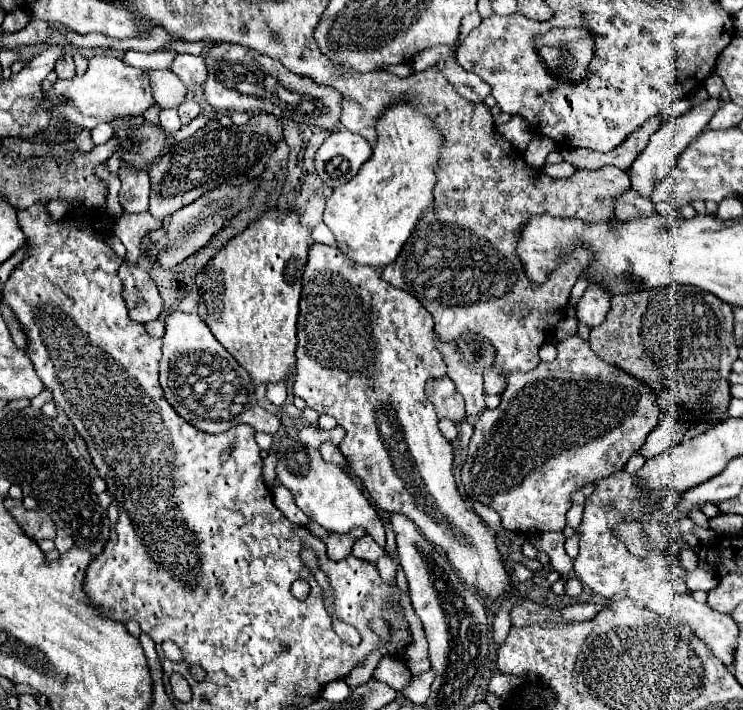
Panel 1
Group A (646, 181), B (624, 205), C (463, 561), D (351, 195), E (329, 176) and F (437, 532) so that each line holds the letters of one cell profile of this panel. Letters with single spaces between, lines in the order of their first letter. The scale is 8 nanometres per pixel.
A
B
C F
D
E

